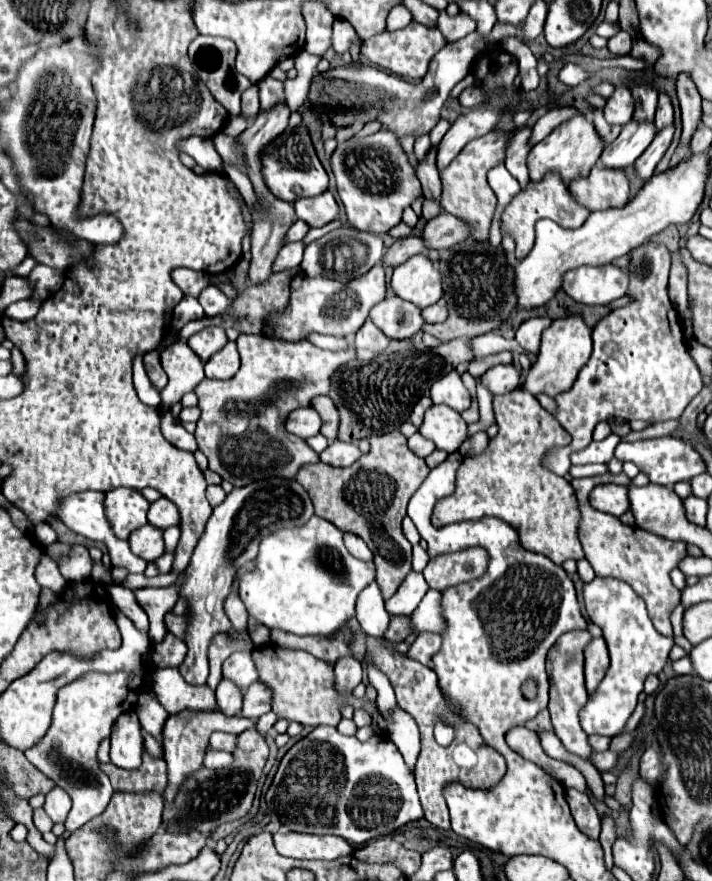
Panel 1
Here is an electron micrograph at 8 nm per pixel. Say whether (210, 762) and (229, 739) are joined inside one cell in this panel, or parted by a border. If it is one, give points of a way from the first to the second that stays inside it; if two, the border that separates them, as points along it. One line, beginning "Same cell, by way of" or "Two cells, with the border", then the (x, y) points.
Two cells, with the border (209, 744), (215, 750), (222, 750), (225, 752), (232, 753)

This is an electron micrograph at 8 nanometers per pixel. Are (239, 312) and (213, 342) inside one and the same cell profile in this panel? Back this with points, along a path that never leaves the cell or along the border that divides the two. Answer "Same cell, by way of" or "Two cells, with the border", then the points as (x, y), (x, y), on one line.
Two cells, with the border (186, 341), (193, 334), (209, 326), (218, 326), (226, 329)

